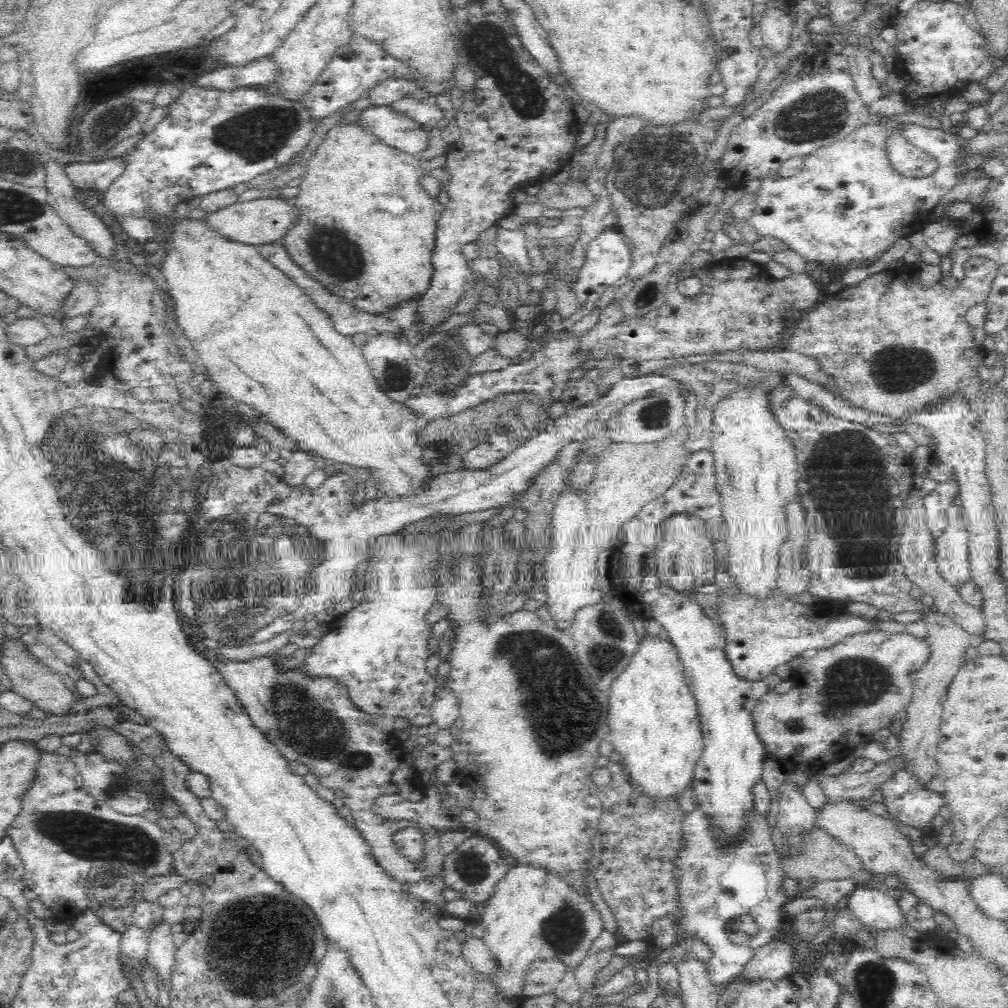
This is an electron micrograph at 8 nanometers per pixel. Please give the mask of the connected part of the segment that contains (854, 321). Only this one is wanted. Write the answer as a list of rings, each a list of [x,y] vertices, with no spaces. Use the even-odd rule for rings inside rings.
[[[983,256],[972,257],[965,263],[965,278],[962,282],[954,283],[941,280],[939,282],[930,282],[930,286],[926,286],[926,282],[922,282],[922,278],[920,278],[920,269],[916,268],[916,265],[887,265],[882,272],[869,276],[857,285],[836,287],[826,294],[824,300],[815,309],[802,314],[798,318],[798,321],[789,332],[785,347],[790,351],[813,358],[818,363],[819,368],[822,369],[823,376],[826,376],[826,386],[823,387],[827,388],[834,396],[848,400],[852,406],[856,406],[856,408],[860,406],[860,408],[869,411],[873,415],[890,415],[892,418],[898,418],[900,414],[910,414],[914,410],[920,410],[926,404],[936,402],[940,396],[950,397],[955,394],[964,395],[965,399],[970,403],[982,391],[978,367],[981,366],[986,356],[986,351],[980,344],[980,335],[975,331],[971,331],[964,316],[976,304],[989,302],[989,294],[998,274],[998,267],[998,263],[989,258],[984,258]]]

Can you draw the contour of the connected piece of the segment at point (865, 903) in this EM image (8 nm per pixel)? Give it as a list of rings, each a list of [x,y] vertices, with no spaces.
[[[857,888],[847,902],[860,923],[872,930],[887,931],[903,924],[898,900],[885,895],[884,890]]]

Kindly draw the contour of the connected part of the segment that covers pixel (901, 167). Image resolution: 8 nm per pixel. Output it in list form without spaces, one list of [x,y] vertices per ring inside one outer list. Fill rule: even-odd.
[[[882,116],[878,124],[889,132],[885,139],[885,151],[888,153],[890,167],[898,175],[906,178],[926,178],[937,171],[936,164],[929,157],[903,138],[903,126],[910,124],[902,124],[896,120],[892,122],[888,120],[888,116]]]

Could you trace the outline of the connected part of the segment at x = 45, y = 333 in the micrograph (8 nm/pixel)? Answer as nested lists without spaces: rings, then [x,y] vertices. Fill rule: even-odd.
[[[39,316],[17,319],[4,328],[8,343],[21,347],[37,345],[49,336],[49,330]]]

